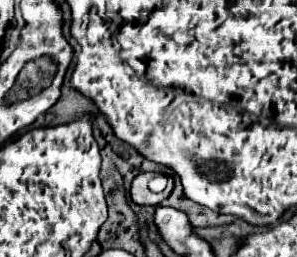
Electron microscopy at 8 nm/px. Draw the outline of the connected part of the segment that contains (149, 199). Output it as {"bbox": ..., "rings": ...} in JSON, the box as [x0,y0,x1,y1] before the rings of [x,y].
{"bbox":[130,173,174,205],"rings":[[[138,173],[132,181],[132,187],[130,187],[130,197],[134,203],[138,205],[160,205],[174,189],[174,181],[170,179],[168,187],[162,191],[162,193],[152,193],[148,189],[148,181],[154,177],[154,173]]]}

